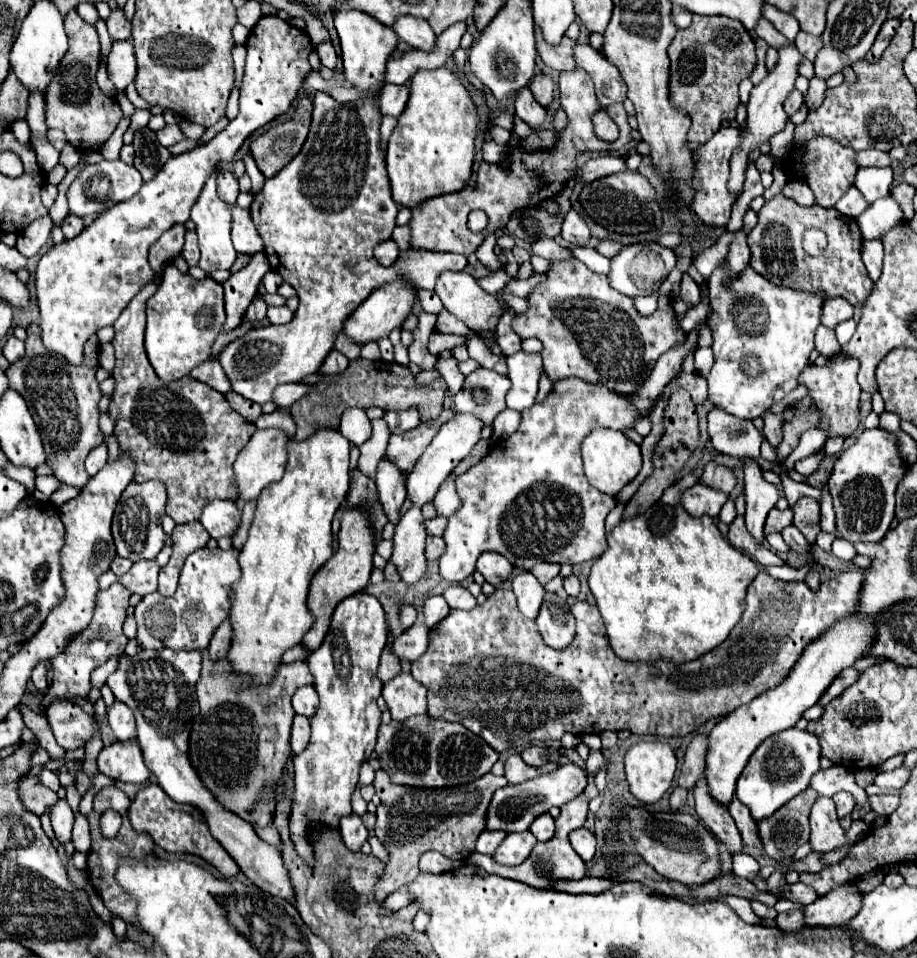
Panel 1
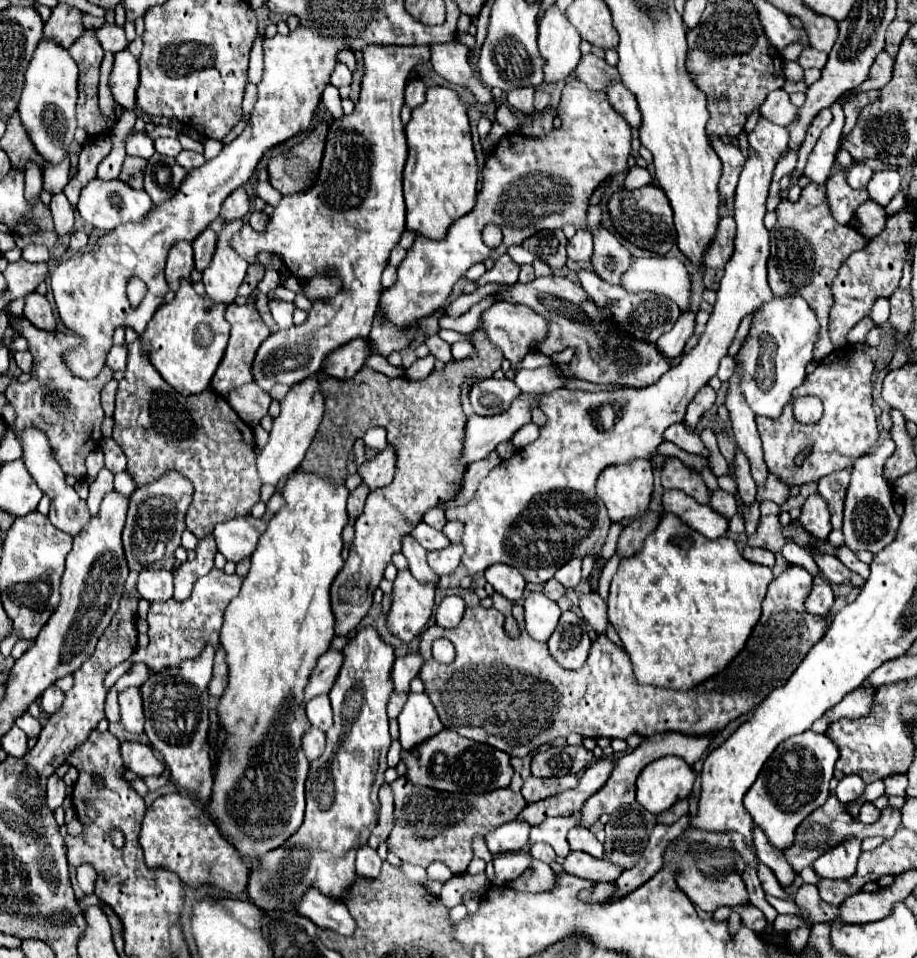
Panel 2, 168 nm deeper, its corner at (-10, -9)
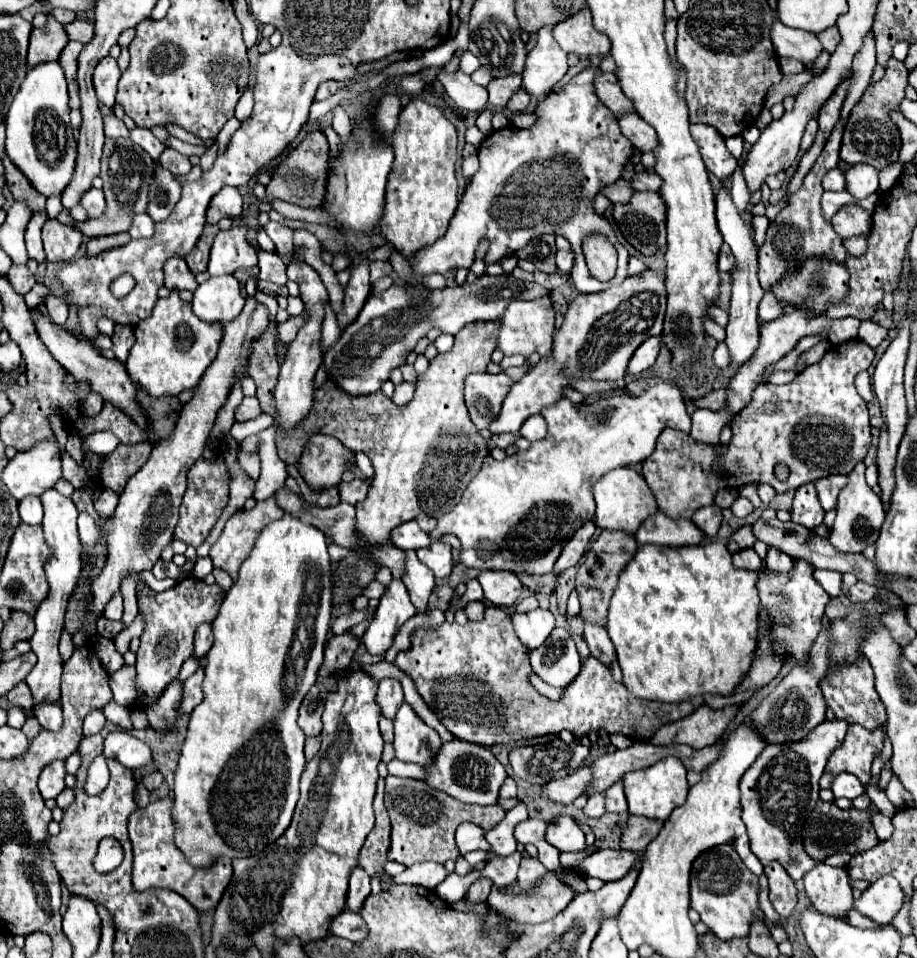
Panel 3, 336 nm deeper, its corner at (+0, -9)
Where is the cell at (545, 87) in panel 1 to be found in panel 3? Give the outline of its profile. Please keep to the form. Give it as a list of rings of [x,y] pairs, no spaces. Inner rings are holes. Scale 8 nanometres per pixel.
[[[520,88],[520,90],[508,100],[506,108],[508,108],[510,112],[524,112],[524,110],[528,108],[528,104],[530,104],[530,96]]]

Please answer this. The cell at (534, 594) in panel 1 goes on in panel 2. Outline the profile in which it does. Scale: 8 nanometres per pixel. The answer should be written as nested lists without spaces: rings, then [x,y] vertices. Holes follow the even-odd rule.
[[[532,592],[524,600],[524,618],[526,630],[534,640],[546,642],[554,632],[554,626],[560,618],[560,608],[556,602],[546,598],[542,592]]]

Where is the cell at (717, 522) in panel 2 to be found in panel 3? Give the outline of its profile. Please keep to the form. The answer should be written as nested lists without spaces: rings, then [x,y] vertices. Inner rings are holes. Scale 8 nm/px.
[[[662,510],[650,516],[634,536],[638,546],[658,544],[658,546],[672,546],[672,548],[692,546],[704,540],[704,534],[700,534],[700,528],[694,522],[672,520]]]

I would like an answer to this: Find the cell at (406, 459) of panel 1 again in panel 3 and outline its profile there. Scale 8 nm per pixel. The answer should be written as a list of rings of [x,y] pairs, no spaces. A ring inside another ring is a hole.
[[[354,478],[352,482],[340,482],[338,492],[340,492],[342,502],[348,502],[354,506],[356,502],[362,502],[366,498],[368,484],[364,484],[360,478]]]

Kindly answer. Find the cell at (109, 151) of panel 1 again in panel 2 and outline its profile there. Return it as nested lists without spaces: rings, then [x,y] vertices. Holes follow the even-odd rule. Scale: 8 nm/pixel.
[[[124,160],[120,176],[124,178],[126,184],[134,188],[142,188],[142,174],[146,168],[146,160]]]

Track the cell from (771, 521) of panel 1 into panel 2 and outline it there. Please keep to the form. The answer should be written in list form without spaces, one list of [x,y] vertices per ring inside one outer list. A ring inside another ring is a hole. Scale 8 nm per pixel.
[[[762,516],[760,518],[760,526],[756,530],[754,536],[748,538],[748,544],[750,546],[760,546],[760,548],[766,548],[774,554],[778,554],[786,542],[786,536],[784,536],[784,526],[782,522],[778,520],[778,516]]]

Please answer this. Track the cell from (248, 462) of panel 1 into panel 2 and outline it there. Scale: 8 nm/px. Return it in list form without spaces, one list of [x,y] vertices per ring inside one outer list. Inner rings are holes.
[[[314,376],[310,378],[310,382],[300,382],[298,386],[294,386],[282,400],[282,412],[278,418],[274,418],[270,440],[260,450],[258,460],[256,460],[258,476],[262,484],[270,484],[278,488],[278,482],[284,480],[288,474],[292,474],[300,466],[318,430],[320,420],[322,420],[322,394],[318,394],[318,380]]]

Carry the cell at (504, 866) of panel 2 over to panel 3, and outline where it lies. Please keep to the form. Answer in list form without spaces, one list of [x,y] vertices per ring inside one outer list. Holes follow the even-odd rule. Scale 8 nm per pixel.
[[[486,878],[476,880],[476,882],[474,882],[474,884],[468,888],[468,892],[466,892],[464,900],[466,900],[466,902],[470,902],[470,904],[486,902],[486,896],[490,894],[490,886],[492,886],[492,882],[488,882]]]

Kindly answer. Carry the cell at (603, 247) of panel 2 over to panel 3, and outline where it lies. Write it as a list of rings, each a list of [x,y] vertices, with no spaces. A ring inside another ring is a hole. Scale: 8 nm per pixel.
[[[586,68],[580,74],[576,74],[560,92],[552,92],[548,94],[538,106],[536,106],[536,122],[532,128],[528,130],[518,130],[514,126],[508,126],[504,130],[496,130],[494,134],[490,134],[478,148],[478,156],[480,156],[480,170],[474,174],[474,178],[470,180],[470,184],[466,186],[460,206],[454,214],[454,218],[450,220],[450,226],[446,230],[446,234],[442,238],[438,238],[434,244],[430,244],[428,248],[420,250],[414,258],[412,258],[412,268],[416,276],[424,276],[424,274],[446,274],[452,268],[470,268],[474,258],[476,258],[476,250],[480,240],[490,240],[490,248],[484,256],[486,264],[496,264],[500,262],[504,256],[512,256],[516,254],[516,250],[524,248],[532,238],[538,238],[542,234],[556,234],[556,236],[564,236],[574,250],[574,268],[570,272],[572,282],[576,286],[576,290],[580,294],[594,294],[594,292],[602,292],[606,290],[610,284],[596,280],[590,272],[588,266],[584,262],[584,254],[582,254],[582,238],[588,236],[590,232],[600,232],[604,236],[608,236],[608,240],[612,240],[612,244],[618,250],[618,272],[616,272],[616,280],[624,280],[626,278],[626,270],[628,270],[628,250],[618,242],[612,226],[608,224],[608,220],[600,214],[594,212],[592,200],[594,196],[600,192],[600,186],[610,186],[614,184],[620,176],[622,176],[622,168],[626,166],[626,162],[630,160],[634,146],[632,142],[620,132],[618,120],[616,116],[596,98],[594,92],[594,78],[600,74],[600,68]]]

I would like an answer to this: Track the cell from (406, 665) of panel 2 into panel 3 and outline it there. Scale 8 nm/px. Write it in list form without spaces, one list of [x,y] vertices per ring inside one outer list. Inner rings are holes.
[[[382,680],[378,686],[378,694],[376,694],[376,702],[382,710],[382,714],[386,718],[394,718],[400,704],[404,702],[404,694],[402,694],[402,686],[398,680]]]

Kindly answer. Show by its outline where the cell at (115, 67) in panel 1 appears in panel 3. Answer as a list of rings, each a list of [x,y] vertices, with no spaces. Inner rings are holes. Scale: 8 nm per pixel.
[[[102,58],[98,62],[98,66],[94,68],[94,74],[92,74],[92,80],[94,80],[94,90],[96,90],[96,96],[98,96],[98,102],[104,104],[104,106],[114,106],[114,98],[116,98],[116,86],[118,86],[118,80],[120,80],[120,68],[116,64],[114,58]]]

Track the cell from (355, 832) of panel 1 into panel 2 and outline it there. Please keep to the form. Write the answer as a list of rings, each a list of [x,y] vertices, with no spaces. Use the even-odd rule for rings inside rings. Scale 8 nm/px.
[[[362,844],[356,852],[356,874],[364,874],[364,878],[378,878],[380,866],[382,858],[378,856],[378,852],[372,846]]]

